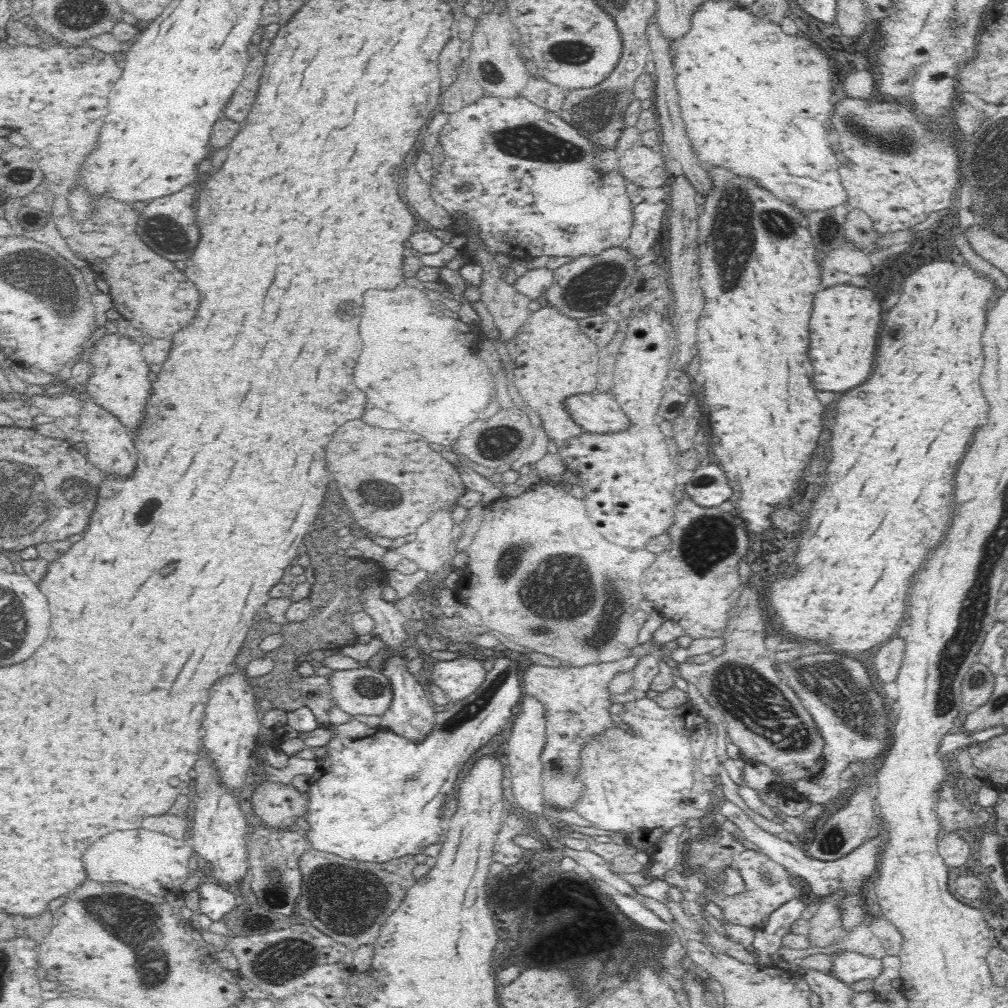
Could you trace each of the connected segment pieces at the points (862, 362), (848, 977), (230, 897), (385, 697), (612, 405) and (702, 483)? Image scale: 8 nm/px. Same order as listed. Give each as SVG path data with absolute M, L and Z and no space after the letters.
M834 286L820 290L814 298L810 318L810 362L814 366L814 388L820 392L844 392L866 382L876 350L880 318L880 300L872 290L856 286Z
M840 951L831 957L832 973L842 982L858 982L866 978L874 980L883 971L881 959L866 958L860 953Z
M203 880L195 889L199 895L199 910L213 921L222 919L222 916L230 912L241 901L232 890L222 884Z
M332 669L326 677L336 707L348 714L381 716L390 707L393 698L390 681L376 669Z
M584 394L584 396L570 396L566 400L566 410L577 425L588 432L618 432L628 428L628 417L612 398L608 402L608 394Z
M694 474L694 478L689 480L683 488L680 489L681 499L694 502L700 506L720 506L722 502L731 500L733 495L732 487L729 480L724 478L698 478L698 474Z

